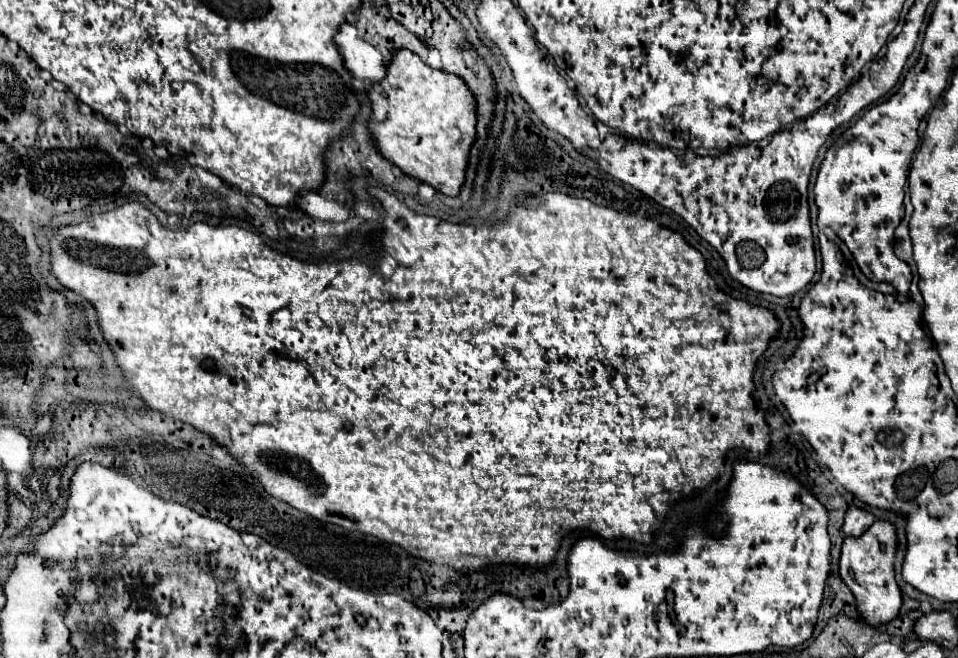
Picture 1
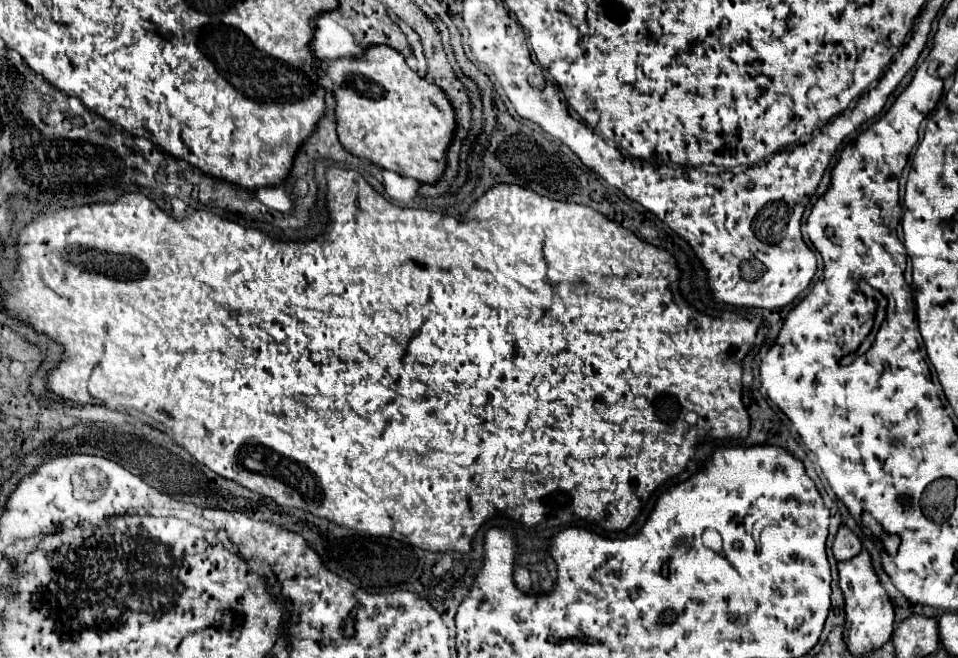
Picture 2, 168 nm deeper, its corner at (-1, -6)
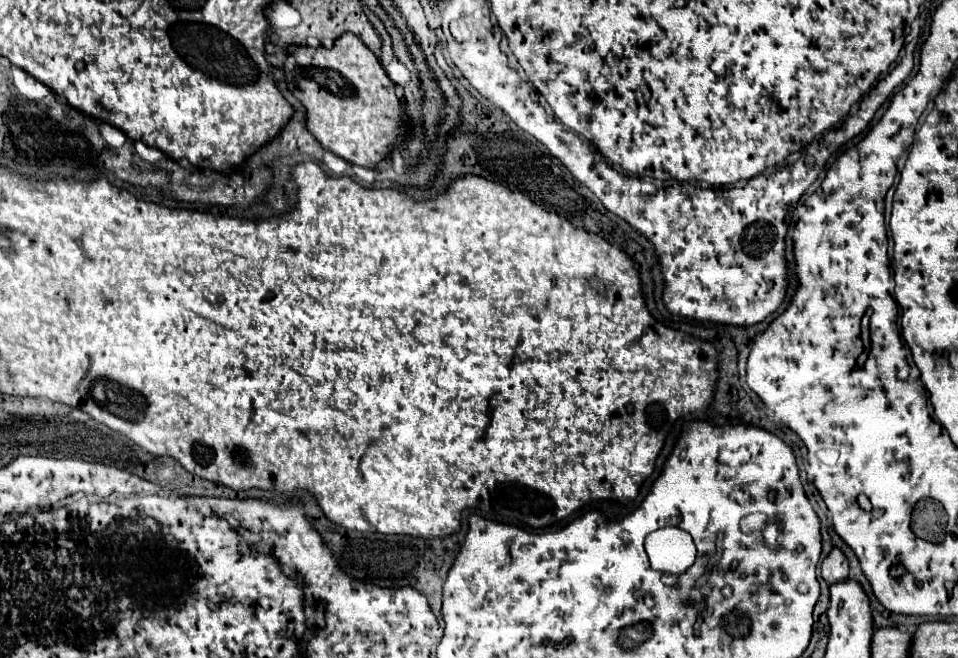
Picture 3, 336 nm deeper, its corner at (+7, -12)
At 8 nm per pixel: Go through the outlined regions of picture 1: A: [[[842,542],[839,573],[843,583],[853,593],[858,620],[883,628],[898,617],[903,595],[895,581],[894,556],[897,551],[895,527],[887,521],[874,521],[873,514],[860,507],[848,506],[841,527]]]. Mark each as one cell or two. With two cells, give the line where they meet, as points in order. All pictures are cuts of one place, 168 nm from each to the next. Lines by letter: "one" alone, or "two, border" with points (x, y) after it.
A: two, border (874, 521), (861, 535), (857, 537), (844, 537)

